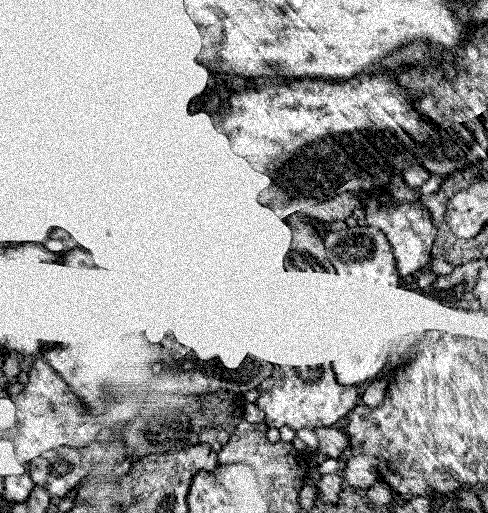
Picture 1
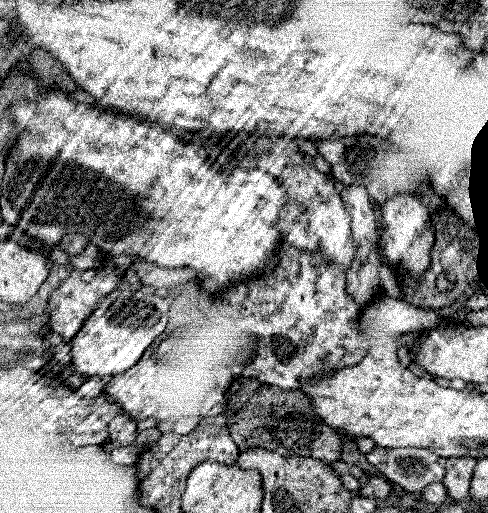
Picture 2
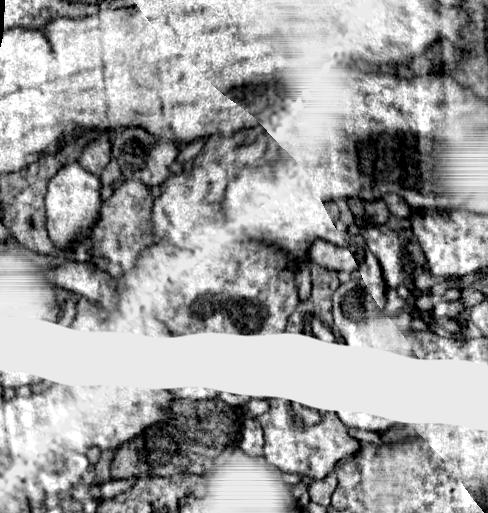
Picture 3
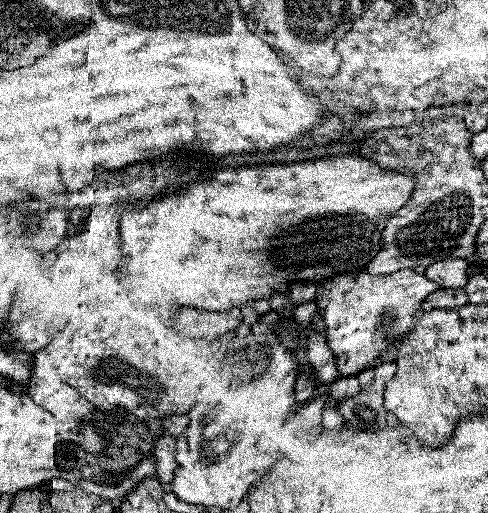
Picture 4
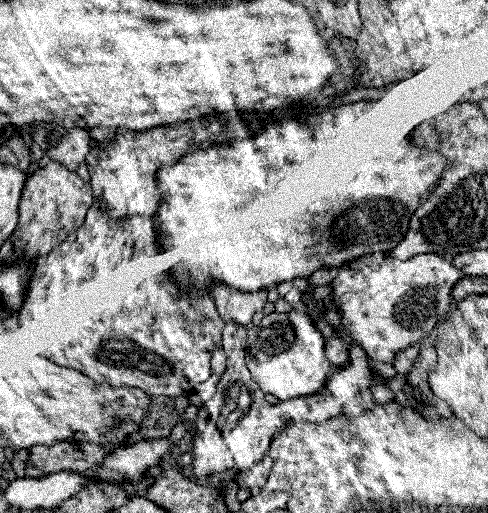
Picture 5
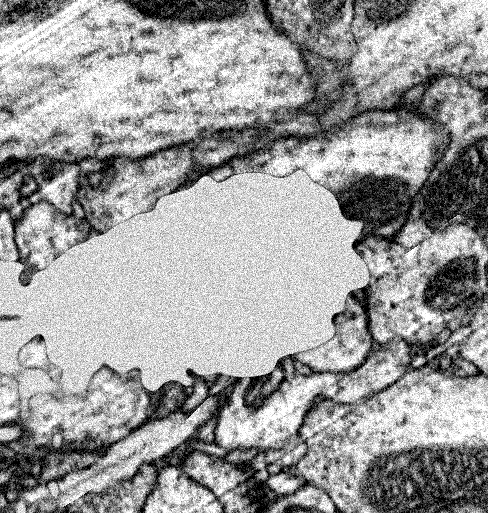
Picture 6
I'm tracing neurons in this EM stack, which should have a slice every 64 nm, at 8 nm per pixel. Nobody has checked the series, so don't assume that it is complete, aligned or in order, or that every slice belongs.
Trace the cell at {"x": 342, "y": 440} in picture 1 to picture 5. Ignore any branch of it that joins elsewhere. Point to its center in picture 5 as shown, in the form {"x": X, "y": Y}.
{"x": 258, "y": 475}

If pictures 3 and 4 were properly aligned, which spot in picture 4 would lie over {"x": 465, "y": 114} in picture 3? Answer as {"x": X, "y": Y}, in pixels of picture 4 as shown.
{"x": 372, "y": 191}

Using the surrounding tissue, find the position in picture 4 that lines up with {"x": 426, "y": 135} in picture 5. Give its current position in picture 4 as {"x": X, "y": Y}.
{"x": 404, "y": 151}

